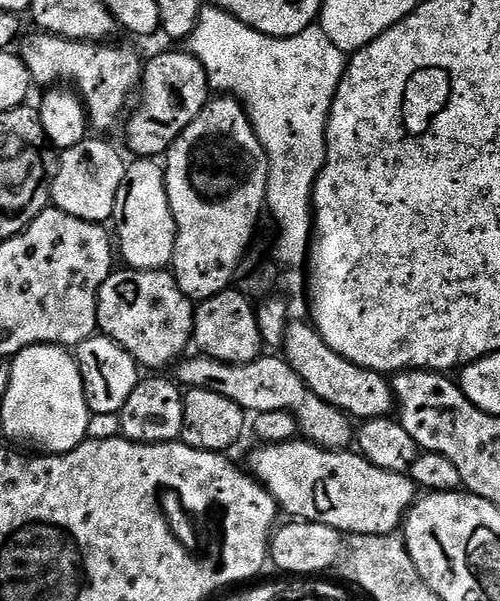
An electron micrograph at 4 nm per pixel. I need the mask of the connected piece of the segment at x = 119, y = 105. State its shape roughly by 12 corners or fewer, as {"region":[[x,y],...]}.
{"region":[[34,33],[36,84],[72,79],[96,132],[119,123],[144,60],[131,47]]}

